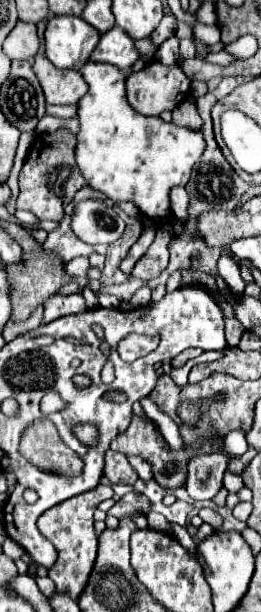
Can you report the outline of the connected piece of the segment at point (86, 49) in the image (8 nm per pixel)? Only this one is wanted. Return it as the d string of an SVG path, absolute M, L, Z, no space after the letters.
M53 16L45 30L45 54L57 68L77 68L89 60L101 34L79 16Z

